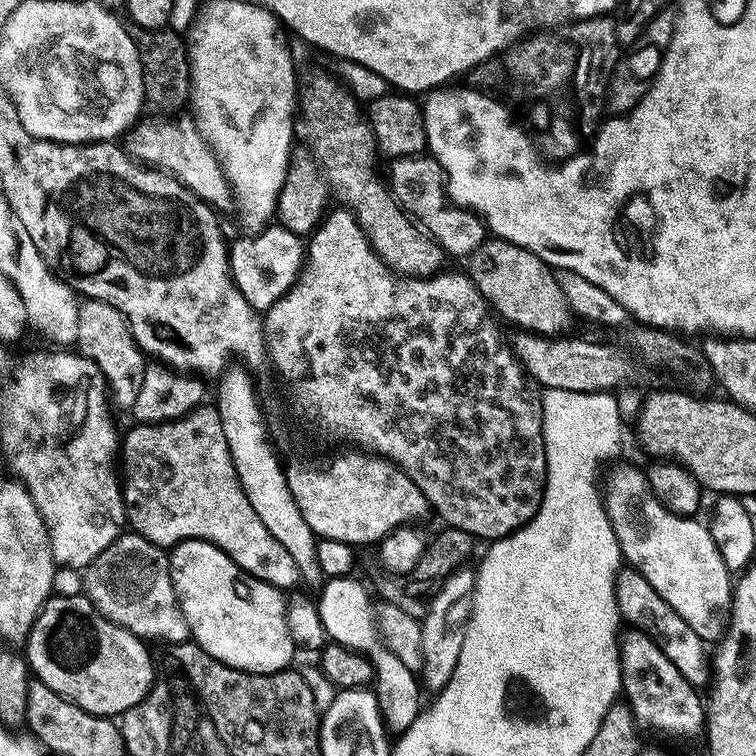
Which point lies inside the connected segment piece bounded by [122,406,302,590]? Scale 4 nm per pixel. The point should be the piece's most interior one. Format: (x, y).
(180, 483)

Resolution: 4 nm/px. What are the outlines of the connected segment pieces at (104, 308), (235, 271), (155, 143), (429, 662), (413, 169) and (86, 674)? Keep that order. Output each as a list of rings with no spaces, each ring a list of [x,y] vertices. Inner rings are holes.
[[[85,299],[79,307],[80,325],[75,337],[78,343],[80,342],[79,351],[101,368],[115,407],[135,409],[144,381],[146,353],[136,344],[132,325],[117,308],[101,300]]]
[[[269,226],[253,236],[242,236],[230,248],[232,278],[255,312],[266,314],[295,287],[306,267],[306,244],[301,237],[280,226]]]
[[[192,118],[182,121],[181,124],[163,124],[160,121],[163,119],[152,119],[156,120],[150,121],[149,124],[137,123],[132,129],[126,140],[127,151],[141,164],[147,164],[150,168],[158,168],[170,176],[175,176],[195,196],[217,210],[223,210],[228,203],[233,203],[234,189],[224,177],[224,167],[218,162],[216,153],[200,132],[199,123]]]
[[[472,570],[455,572],[440,591],[431,597],[428,613],[423,613],[422,658],[424,670],[422,684],[432,694],[438,694],[452,681],[454,670],[458,670],[458,658],[462,658],[462,645],[466,643],[466,630],[472,621],[472,599],[476,596],[477,573]]]
[[[427,155],[397,159],[392,165],[390,187],[404,211],[411,214],[426,229],[429,236],[439,241],[449,257],[470,258],[489,239],[485,221],[476,212],[456,204],[449,195],[448,177],[435,158]]]
[[[53,595],[48,605],[34,622],[32,633],[28,635],[26,661],[31,675],[45,684],[54,694],[66,698],[74,706],[95,716],[120,718],[134,706],[148,699],[148,694],[156,684],[158,664],[148,653],[149,645],[130,630],[110,622],[90,603],[87,596]]]

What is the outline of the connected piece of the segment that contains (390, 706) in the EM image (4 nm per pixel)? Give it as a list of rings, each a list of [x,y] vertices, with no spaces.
[[[356,578],[328,580],[322,591],[324,594],[318,598],[318,605],[327,639],[339,644],[341,648],[349,648],[351,652],[358,652],[371,660],[374,669],[374,691],[376,699],[380,701],[380,711],[383,713],[385,725],[393,733],[406,732],[418,715],[416,703],[420,700],[422,684],[417,673],[406,670],[406,666],[402,666],[402,661],[394,658],[394,654],[390,654],[390,650],[380,639],[380,629],[376,627],[376,608],[368,597],[367,590],[356,581]]]

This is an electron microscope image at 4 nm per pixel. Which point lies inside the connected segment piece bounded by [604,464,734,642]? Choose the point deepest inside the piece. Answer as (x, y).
(678, 556)

